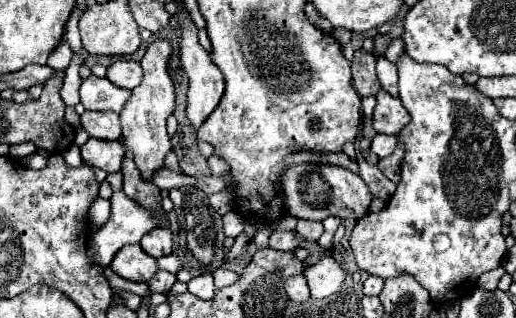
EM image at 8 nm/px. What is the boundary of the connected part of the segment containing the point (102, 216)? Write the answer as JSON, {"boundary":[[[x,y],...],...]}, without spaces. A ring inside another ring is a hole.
{"boundary":[[[95,198],[91,208],[89,208],[89,218],[97,226],[103,226],[109,220],[109,214],[111,214],[111,202],[105,200],[105,198]]]}

